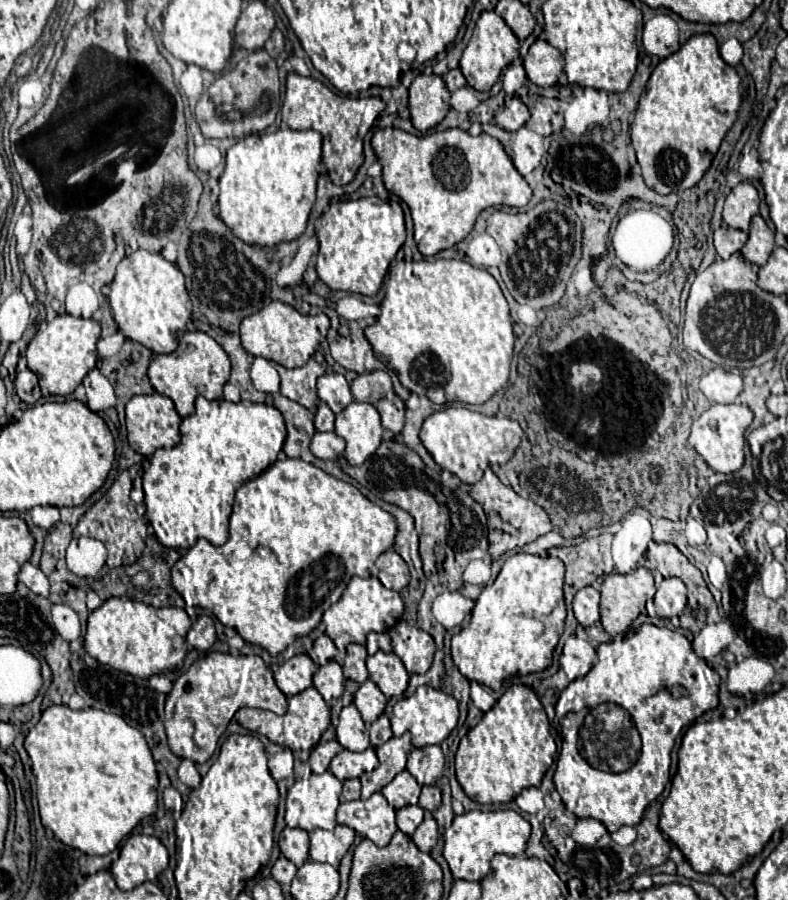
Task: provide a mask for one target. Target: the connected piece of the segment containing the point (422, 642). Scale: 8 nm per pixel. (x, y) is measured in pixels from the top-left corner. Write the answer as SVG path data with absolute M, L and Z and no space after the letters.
M400 620L390 630L390 638L392 638L394 654L400 656L400 660L404 662L410 674L428 672L434 660L434 652L436 652L434 638L428 632L416 626L410 626L406 620Z

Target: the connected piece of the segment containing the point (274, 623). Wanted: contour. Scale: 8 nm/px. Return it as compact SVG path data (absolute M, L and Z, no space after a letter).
M286 458L286 460L276 460L270 468L266 468L266 472L262 472L260 476L246 480L238 490L236 490L236 502L234 502L234 510L230 516L230 538L224 546L212 546L206 540L198 540L196 546L192 546L188 550L186 556L182 556L174 568L172 568L172 584L176 588L176 592L186 600L188 606L202 606L206 610L210 610L224 626L230 626L234 630L238 630L238 634L256 646L266 648L272 656L284 652L296 638L310 634L322 620L322 614L340 600L346 584L350 582L352 576L360 576L360 578L370 578L378 574L376 568L376 558L386 552L392 544L394 544L394 536L396 536L396 520L390 512L382 510L380 506L376 506L374 502L370 502L366 496L360 494L360 490L356 486L352 486L350 482L338 480L330 474L326 474L324 470L298 460L298 458Z

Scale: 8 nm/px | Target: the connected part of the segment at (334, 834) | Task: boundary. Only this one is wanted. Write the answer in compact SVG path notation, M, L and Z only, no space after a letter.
M338 824L334 830L310 832L310 860L328 862L338 868L342 856L352 846L354 836L356 836L356 832L342 824Z

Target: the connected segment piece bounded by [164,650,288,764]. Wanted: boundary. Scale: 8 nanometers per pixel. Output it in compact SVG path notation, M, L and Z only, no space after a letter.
M210 650L174 682L172 692L166 697L164 726L170 750L180 758L204 764L214 754L218 740L236 710L244 706L284 714L288 698L280 692L272 670L260 656L232 656Z

